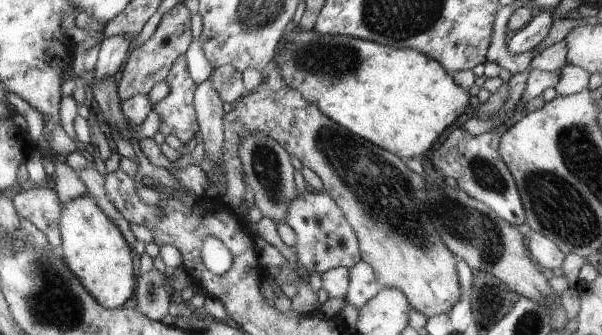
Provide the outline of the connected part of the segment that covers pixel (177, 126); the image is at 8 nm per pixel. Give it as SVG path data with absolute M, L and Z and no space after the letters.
M185 54L174 61L166 81L170 91L153 106L153 111L160 116L159 131L165 136L175 134L185 147L199 132L193 105L197 84L188 72Z

